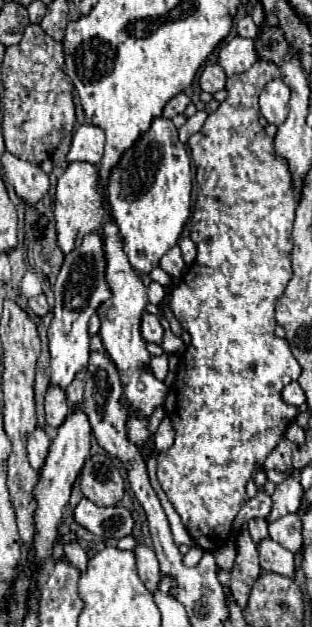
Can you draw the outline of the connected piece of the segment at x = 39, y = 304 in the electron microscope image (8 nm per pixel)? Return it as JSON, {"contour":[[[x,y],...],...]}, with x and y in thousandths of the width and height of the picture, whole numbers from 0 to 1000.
{"contour":[[[131,467],[131,470],[119,470],[119,474],[99,474],[93,477],[93,490],[112,496],[112,502],[125,502],[125,506],[138,506],[151,496],[157,496],[157,486],[151,486],[151,474]]]}

